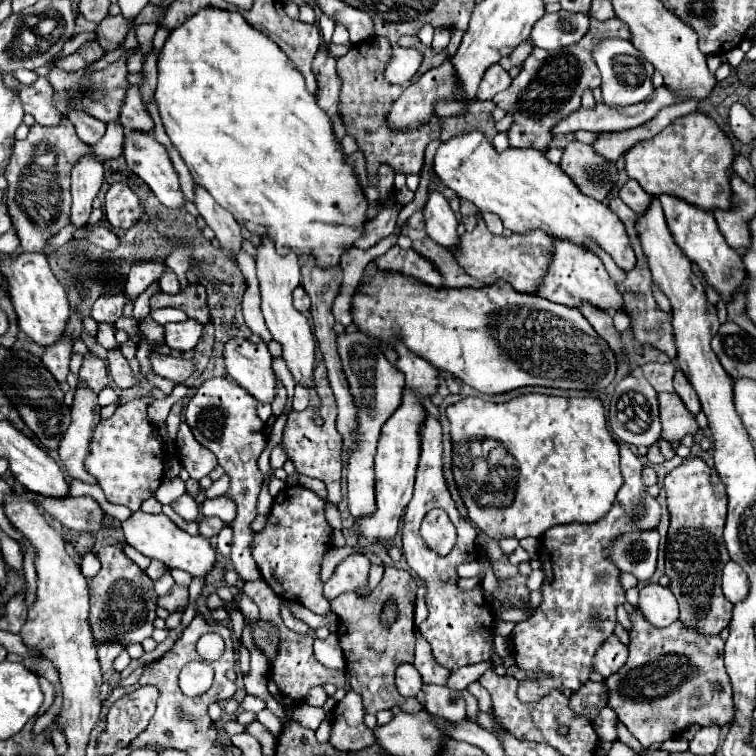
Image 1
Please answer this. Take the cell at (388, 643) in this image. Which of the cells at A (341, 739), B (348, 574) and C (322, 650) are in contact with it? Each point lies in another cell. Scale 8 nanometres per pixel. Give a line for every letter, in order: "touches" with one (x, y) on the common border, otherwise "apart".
A: touches (362, 699)
B: touches (349, 592)
C: touches (342, 651)

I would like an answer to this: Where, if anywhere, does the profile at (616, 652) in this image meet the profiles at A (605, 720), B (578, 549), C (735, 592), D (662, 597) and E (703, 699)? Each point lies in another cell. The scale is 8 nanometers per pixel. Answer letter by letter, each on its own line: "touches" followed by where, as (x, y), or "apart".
A: apart
B: touches (597, 650)
C: apart
D: apart
E: touches (621, 666)

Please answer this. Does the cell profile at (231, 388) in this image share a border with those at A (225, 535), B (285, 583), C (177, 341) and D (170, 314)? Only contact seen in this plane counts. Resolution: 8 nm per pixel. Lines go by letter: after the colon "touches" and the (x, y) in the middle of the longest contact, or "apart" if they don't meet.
A: touches (231, 541)
B: touches (253, 557)
C: apart
D: apart

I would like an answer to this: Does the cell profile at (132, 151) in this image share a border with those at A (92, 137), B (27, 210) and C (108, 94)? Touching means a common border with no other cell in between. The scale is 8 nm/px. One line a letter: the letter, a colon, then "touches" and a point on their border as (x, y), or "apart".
A: apart
B: touches (123, 142)
C: apart

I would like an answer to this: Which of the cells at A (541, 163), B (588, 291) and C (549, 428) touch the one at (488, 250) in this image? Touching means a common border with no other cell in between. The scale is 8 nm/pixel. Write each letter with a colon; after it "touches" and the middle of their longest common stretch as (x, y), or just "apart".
A: touches (533, 230)
B: touches (548, 267)
C: apart

